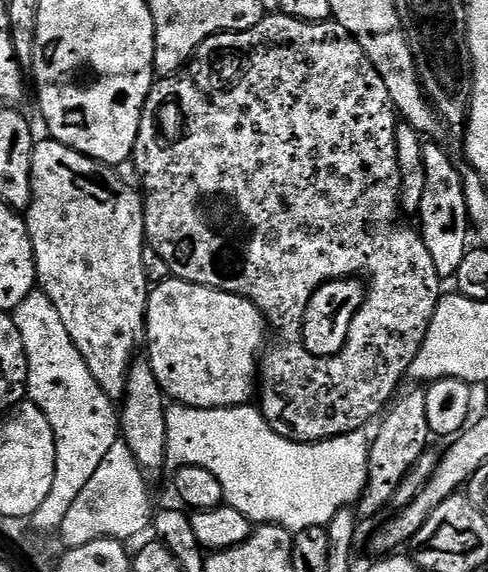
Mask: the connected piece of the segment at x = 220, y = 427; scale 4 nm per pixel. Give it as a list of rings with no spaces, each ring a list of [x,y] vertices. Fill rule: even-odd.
[[[172,403],[167,409],[168,444],[167,461],[172,469],[201,466],[221,482],[226,507],[245,514],[252,525],[276,524],[289,533],[326,528],[342,508],[354,505],[367,485],[369,436],[366,431],[350,432],[332,440],[318,440],[316,444],[299,444],[287,440],[265,422],[263,413],[251,404],[235,408],[186,408]]]

